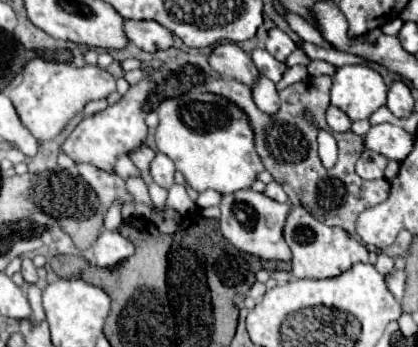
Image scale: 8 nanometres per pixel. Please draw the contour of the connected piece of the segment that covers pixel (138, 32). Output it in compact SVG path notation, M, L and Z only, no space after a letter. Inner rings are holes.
M125 19L125 33L129 41L133 41L143 51L157 51L169 49L173 45L173 35L157 21L133 21Z

